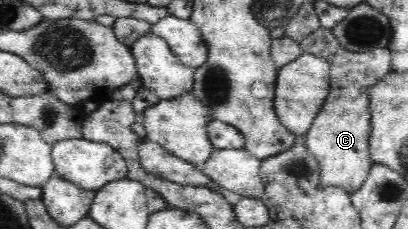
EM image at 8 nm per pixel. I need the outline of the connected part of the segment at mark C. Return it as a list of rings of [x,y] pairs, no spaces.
[[[320,26],[299,43],[304,52],[323,57],[330,64],[330,89],[322,109],[314,117],[311,127],[302,136],[307,152],[319,165],[318,186],[338,187],[350,194],[360,189],[374,165],[369,152],[368,134],[371,132],[371,113],[368,111],[369,91],[391,71],[391,51],[376,48],[351,52],[339,44],[331,29]]]

